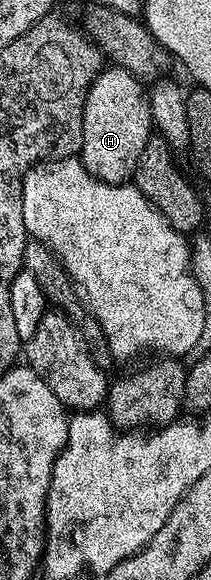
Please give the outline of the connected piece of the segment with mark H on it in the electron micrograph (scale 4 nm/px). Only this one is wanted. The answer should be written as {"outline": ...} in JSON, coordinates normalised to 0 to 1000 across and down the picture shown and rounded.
{"outline":[[[483,116],[412,155],[412,176],[393,183],[393,245],[374,264],[393,288],[455,310],[483,310],[512,317],[588,317],[626,312],[640,279],[659,279],[659,266],[678,266],[678,252],[697,252],[730,228],[735,216],[706,188],[692,147],[654,133],[626,131],[597,117]]]}

